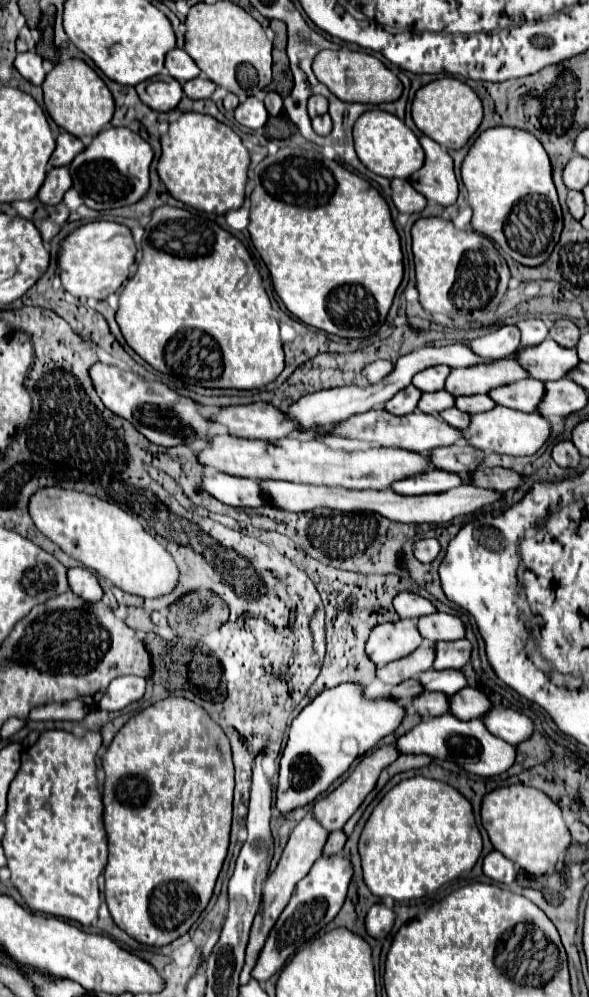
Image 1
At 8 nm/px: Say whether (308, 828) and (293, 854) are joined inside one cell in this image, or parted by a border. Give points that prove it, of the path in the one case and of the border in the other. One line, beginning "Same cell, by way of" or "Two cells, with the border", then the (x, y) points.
Same cell, by way of (303, 841)

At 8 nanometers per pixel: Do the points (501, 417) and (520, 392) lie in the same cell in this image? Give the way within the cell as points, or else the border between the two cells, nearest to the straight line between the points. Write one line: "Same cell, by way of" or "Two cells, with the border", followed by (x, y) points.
Two cells, with the border (497, 405), (505, 406), (506, 408), (518, 409), (520, 410), (520, 412), (532, 413), (536, 411)

